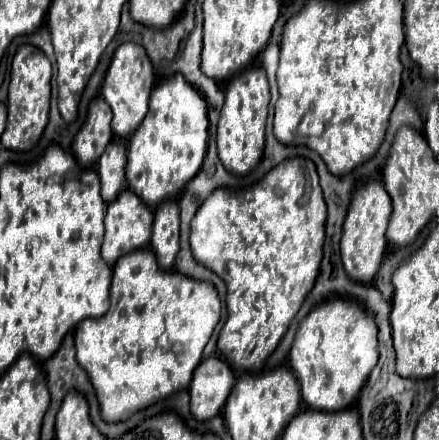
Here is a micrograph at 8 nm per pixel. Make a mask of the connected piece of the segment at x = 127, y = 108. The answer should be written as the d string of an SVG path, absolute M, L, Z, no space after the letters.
M133 42L121 44L113 54L111 66L105 74L105 82L101 88L101 96L113 110L111 128L117 136L127 138L137 130L137 126L145 118L145 112L149 110L149 96L151 96L153 86L155 86L155 70L153 70L153 64L151 64L145 48L139 44L133 44Z

